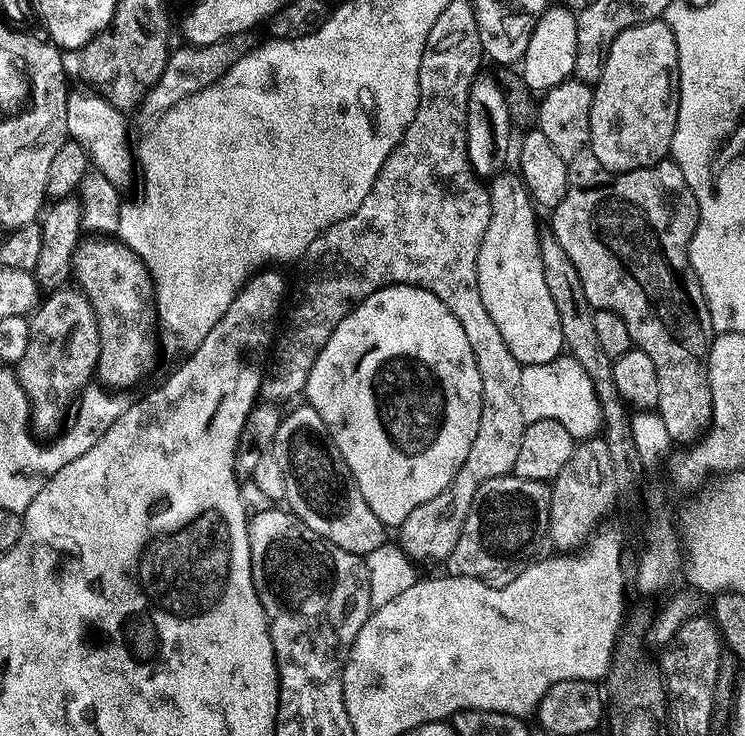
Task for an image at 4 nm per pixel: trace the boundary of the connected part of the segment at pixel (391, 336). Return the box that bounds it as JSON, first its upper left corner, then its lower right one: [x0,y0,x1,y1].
[303,284,482,526]

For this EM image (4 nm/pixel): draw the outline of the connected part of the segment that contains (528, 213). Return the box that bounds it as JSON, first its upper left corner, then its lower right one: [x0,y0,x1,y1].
[476,179,566,366]

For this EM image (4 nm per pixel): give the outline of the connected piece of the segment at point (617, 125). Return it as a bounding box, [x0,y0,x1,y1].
[588,18,680,172]

